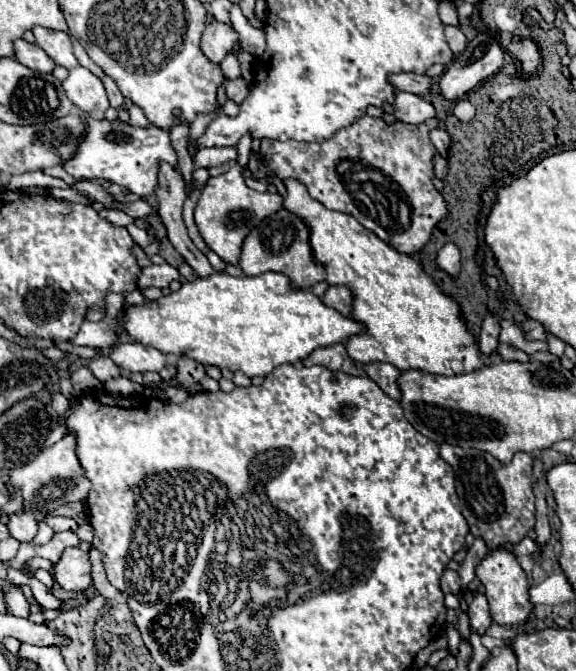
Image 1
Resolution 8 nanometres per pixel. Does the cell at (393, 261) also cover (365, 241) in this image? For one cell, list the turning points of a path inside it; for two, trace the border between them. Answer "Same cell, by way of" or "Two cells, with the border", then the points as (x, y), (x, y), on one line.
Same cell, by way of (387, 251), (374, 248)

